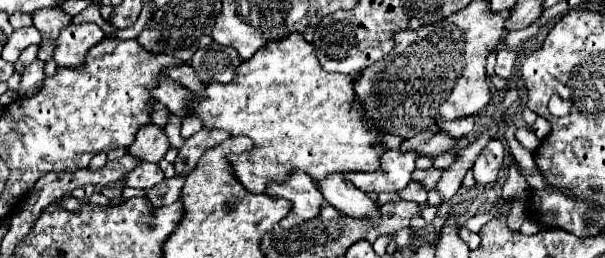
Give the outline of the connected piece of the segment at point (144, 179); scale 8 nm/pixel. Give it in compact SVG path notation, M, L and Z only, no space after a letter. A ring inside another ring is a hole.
M137 164L131 172L125 174L125 186L149 190L163 180L163 172L157 164Z

